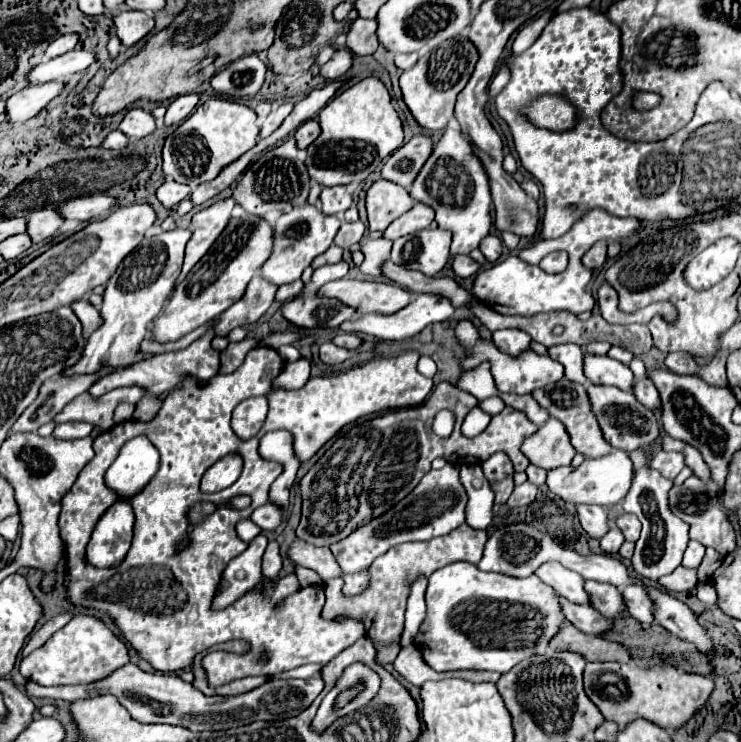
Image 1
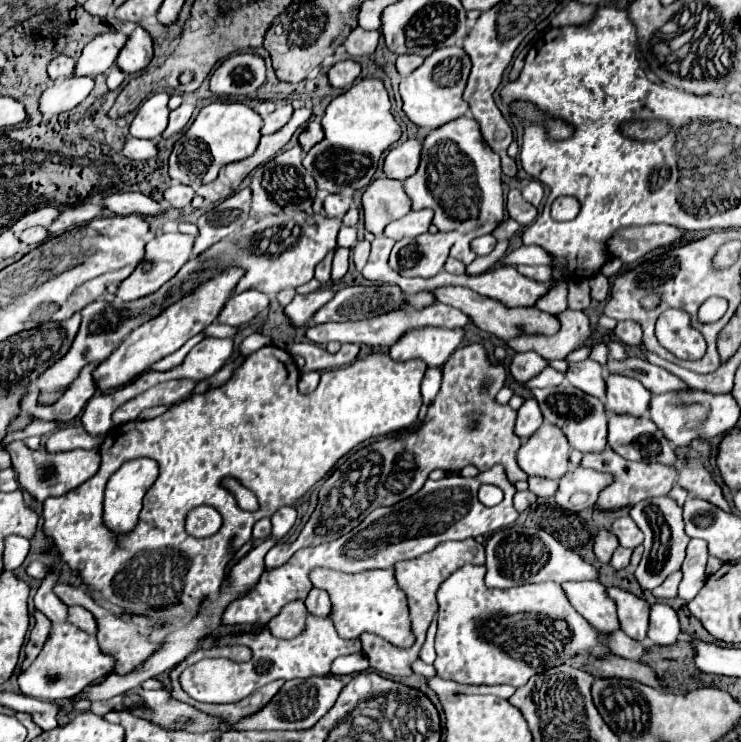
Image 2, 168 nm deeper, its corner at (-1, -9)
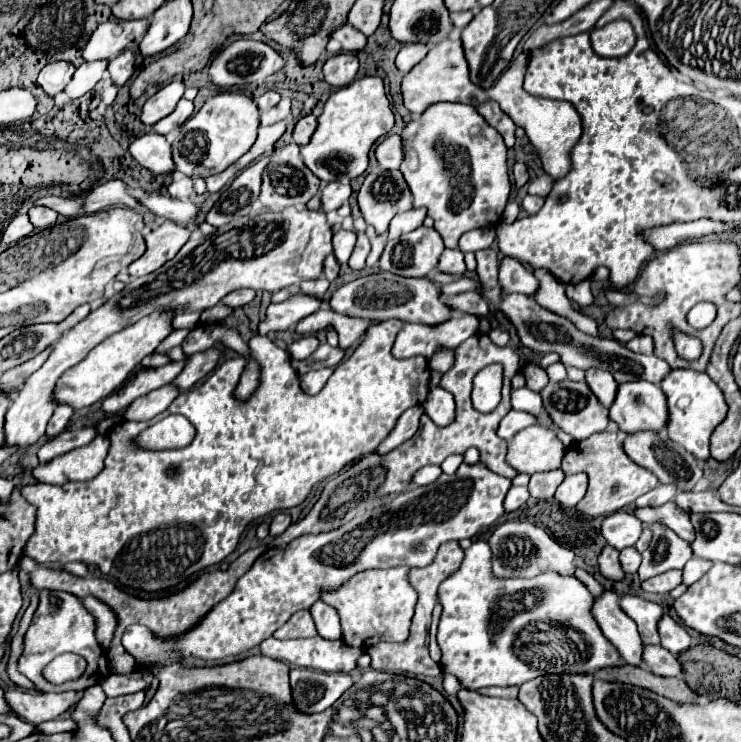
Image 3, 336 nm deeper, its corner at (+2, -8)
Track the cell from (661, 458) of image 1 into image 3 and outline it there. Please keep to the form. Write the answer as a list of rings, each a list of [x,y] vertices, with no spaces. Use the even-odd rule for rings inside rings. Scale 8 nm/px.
[[[619,431],[595,433],[585,441],[573,443],[565,451],[561,469],[567,475],[579,473],[579,471],[585,471],[589,475],[589,489],[587,489],[585,497],[577,503],[577,509],[581,513],[587,513],[587,515],[593,515],[593,517],[615,513],[621,507],[631,505],[637,497],[645,495],[647,491],[651,491],[659,485],[659,481],[655,479],[655,475],[651,471],[647,471],[645,467],[639,467],[637,463],[629,461],[629,457],[623,453]]]

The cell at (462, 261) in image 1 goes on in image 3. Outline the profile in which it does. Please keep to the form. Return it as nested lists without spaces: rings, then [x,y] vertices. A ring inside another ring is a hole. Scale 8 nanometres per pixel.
[[[445,249],[441,259],[439,259],[439,265],[437,265],[439,271],[443,273],[451,273],[451,275],[463,275],[465,273],[465,263],[463,263],[463,253],[461,251],[451,251],[451,249]]]

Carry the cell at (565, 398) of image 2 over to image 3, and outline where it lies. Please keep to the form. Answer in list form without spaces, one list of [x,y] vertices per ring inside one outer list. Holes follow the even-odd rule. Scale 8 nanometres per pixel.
[[[569,379],[559,381],[559,383],[549,383],[543,391],[543,407],[549,413],[551,421],[555,423],[557,429],[565,431],[567,435],[571,435],[575,441],[579,439],[587,439],[593,433],[605,431],[607,423],[609,423],[609,409],[603,407],[595,395],[591,393],[591,389],[585,383],[573,383]]]

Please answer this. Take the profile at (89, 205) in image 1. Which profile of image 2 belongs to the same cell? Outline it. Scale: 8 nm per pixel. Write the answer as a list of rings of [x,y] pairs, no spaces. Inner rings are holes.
[[[122,192],[106,198],[106,208],[114,214],[142,214],[142,216],[160,216],[164,208],[142,192]]]

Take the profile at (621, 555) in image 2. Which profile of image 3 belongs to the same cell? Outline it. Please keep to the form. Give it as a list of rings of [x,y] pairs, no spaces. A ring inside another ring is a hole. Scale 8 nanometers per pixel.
[[[627,547],[627,549],[621,551],[619,561],[621,561],[621,567],[623,567],[625,573],[637,573],[639,563],[641,563],[641,555],[637,553],[635,547]]]

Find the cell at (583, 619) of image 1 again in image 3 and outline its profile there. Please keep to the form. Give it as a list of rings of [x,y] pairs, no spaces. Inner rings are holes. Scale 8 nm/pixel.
[[[643,645],[641,665],[651,669],[655,675],[663,677],[681,677],[681,665],[675,655],[671,655],[661,645]]]

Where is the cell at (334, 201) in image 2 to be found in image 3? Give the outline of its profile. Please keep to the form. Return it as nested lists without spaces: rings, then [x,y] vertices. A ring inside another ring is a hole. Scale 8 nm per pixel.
[[[327,183],[327,187],[323,189],[321,195],[321,205],[325,213],[337,211],[351,195],[351,187],[349,185],[341,185],[341,183]]]

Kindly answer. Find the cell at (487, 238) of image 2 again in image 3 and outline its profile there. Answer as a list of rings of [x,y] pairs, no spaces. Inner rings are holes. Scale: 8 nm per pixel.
[[[493,227],[473,229],[473,231],[467,231],[467,233],[459,239],[459,249],[461,249],[463,253],[481,251],[481,249],[491,247],[493,241],[495,241],[495,229],[493,229]]]

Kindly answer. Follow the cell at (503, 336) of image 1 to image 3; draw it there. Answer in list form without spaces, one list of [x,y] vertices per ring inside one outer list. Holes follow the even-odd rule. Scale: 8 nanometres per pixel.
[[[527,361],[523,367],[521,367],[521,373],[525,375],[525,381],[527,381],[527,387],[531,391],[541,391],[545,385],[547,385],[547,373],[543,367],[539,367],[537,361]]]

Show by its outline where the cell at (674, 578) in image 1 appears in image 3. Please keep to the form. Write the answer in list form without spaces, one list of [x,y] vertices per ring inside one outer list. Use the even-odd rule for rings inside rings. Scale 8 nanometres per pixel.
[[[667,571],[659,577],[653,577],[653,579],[647,579],[641,583],[643,591],[647,593],[669,593],[673,591],[677,585],[681,583],[681,571]]]

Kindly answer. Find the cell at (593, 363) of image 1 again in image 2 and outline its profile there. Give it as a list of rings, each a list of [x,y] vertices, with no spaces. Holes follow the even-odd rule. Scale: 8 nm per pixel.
[[[606,376],[606,384],[606,410],[610,414],[642,416],[648,412],[652,394],[640,382],[626,376]]]

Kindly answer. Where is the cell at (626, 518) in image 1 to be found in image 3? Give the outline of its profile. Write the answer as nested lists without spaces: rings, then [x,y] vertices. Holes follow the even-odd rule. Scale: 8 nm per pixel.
[[[617,511],[603,519],[601,531],[603,531],[603,537],[607,539],[607,543],[621,551],[621,549],[633,547],[637,543],[637,539],[641,537],[641,531],[643,531],[643,523],[633,513]]]

